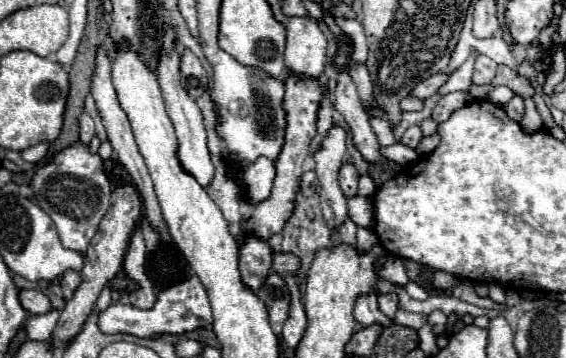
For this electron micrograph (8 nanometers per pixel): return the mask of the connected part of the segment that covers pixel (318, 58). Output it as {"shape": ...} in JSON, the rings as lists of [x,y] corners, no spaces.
{"shape":[[[311,17],[289,19],[285,65],[297,77],[319,79],[323,75],[325,35]]]}

